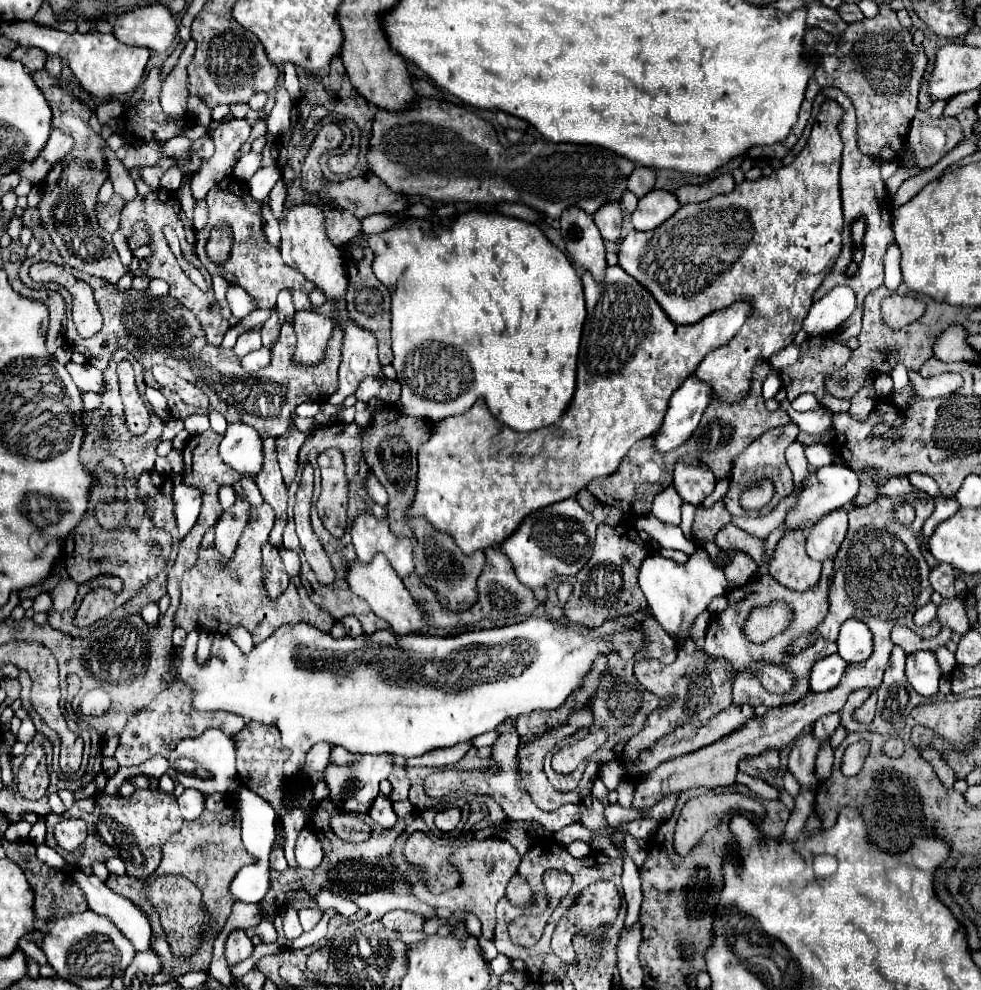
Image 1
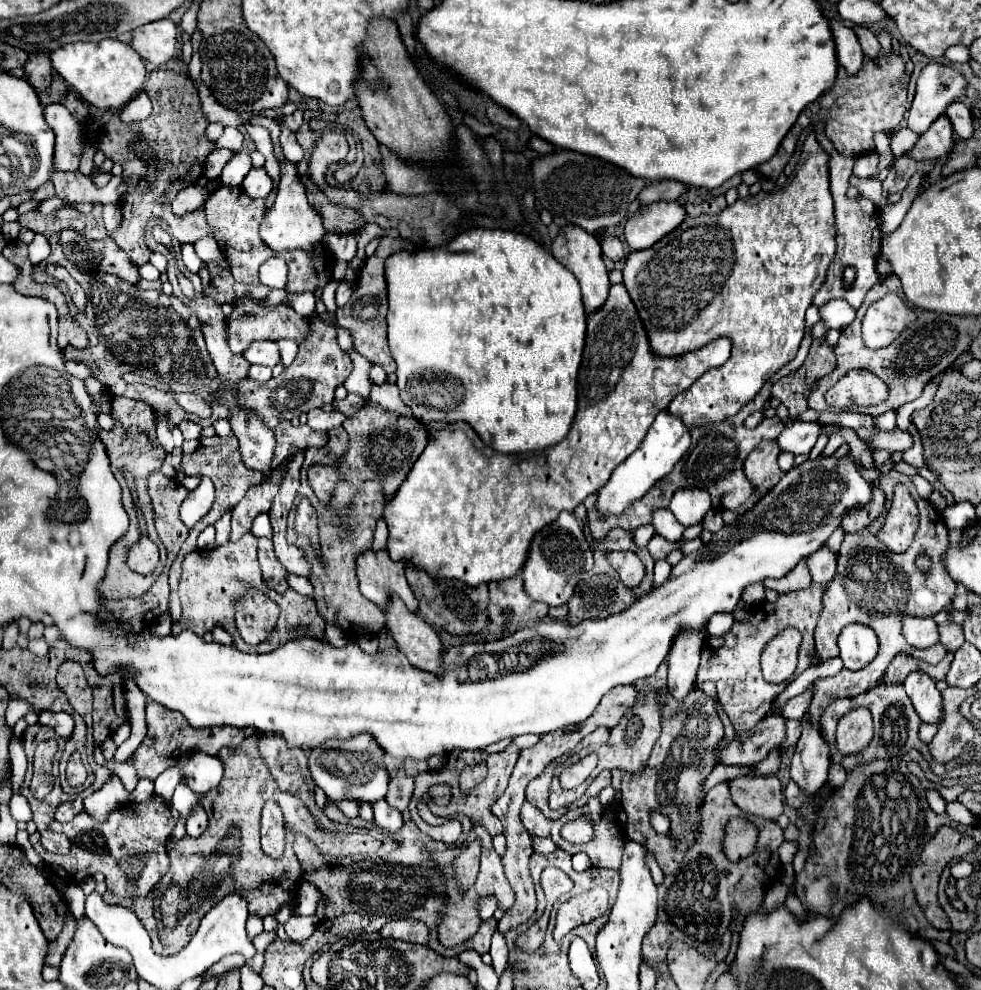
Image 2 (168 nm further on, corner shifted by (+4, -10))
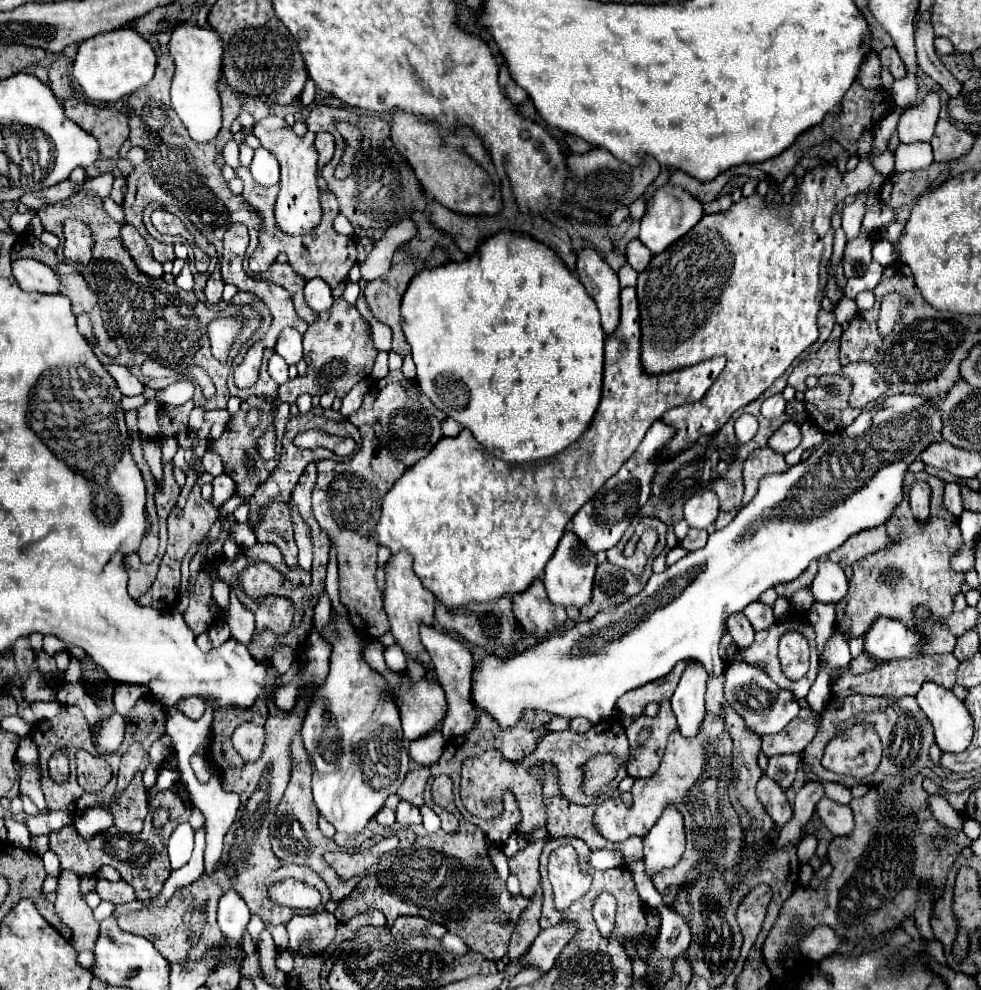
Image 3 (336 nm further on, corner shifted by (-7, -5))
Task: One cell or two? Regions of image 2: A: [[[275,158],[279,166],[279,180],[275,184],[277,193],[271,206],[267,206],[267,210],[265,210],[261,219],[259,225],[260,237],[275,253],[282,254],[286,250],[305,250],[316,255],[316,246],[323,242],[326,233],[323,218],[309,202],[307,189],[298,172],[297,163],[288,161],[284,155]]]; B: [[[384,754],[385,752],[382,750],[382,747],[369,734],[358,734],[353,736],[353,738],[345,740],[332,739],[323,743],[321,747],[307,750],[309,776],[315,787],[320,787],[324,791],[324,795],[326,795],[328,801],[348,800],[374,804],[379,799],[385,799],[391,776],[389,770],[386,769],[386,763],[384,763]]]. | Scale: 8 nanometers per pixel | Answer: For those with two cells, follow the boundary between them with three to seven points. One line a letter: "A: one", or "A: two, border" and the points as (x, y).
A: one
B: one

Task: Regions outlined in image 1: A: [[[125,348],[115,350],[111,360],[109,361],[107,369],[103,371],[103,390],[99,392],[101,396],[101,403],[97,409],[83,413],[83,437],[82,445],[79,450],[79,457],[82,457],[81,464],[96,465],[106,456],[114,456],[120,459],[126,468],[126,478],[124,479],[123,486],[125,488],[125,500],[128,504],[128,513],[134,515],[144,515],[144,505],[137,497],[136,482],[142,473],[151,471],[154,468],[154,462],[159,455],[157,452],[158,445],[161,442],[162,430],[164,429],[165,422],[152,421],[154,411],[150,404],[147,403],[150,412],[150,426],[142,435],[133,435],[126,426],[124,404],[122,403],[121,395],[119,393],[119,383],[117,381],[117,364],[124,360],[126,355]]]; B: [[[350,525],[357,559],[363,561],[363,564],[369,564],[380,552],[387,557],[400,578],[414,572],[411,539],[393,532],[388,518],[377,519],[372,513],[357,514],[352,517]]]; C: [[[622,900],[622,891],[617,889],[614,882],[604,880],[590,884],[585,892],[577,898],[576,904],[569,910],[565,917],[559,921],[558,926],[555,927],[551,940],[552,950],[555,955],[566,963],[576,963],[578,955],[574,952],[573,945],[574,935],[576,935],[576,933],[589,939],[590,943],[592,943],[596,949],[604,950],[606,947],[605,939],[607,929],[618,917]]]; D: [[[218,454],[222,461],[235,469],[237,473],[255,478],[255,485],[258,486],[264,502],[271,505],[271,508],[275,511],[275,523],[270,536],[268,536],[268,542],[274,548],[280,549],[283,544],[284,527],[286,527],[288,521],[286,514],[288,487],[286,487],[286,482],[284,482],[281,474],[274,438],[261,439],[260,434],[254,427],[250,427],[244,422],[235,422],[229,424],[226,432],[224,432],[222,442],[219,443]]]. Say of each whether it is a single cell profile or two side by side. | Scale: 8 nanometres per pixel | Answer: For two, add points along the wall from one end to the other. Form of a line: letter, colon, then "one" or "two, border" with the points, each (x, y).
A: one
B: one
C: one
D: two, border (263, 439), (262, 466), (254, 477)

